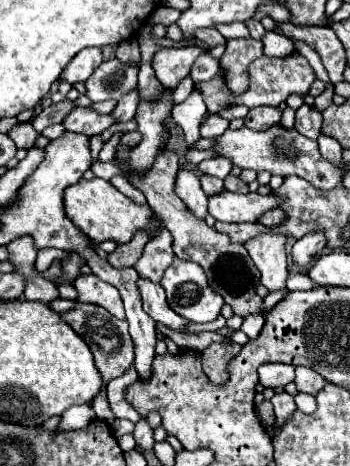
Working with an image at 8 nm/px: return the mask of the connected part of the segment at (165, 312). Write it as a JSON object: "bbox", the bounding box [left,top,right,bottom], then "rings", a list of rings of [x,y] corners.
{"bbox":[138,277,188,331],"rings":[[[144,277],[138,279],[138,289],[140,289],[140,297],[142,297],[142,303],[144,303],[144,311],[158,323],[164,323],[172,329],[178,329],[182,331],[188,321],[178,317],[166,303],[166,295],[164,295],[164,287],[160,283],[154,283],[154,281],[148,281]]]}

